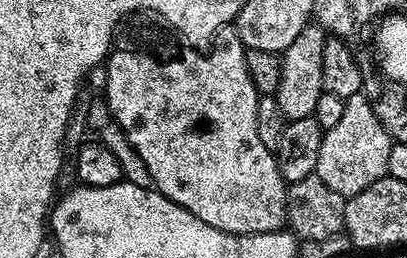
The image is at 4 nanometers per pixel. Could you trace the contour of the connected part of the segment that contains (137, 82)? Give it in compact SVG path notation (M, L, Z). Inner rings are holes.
M227 28L215 39L215 44L209 47L203 54L183 55L183 61L166 63L159 67L154 62L144 59L136 54L117 54L115 60L109 60L107 64L107 86L103 90L103 101L109 108L112 121L116 122L122 132L127 136L131 148L139 152L139 160L147 164L147 172L151 172L153 186L160 194L167 196L175 204L187 208L203 224L211 224L211 228L219 228L228 234L262 234L263 232L275 232L286 225L287 219L287 183L285 177L279 172L274 151L269 150L263 140L259 140L259 128L257 127L257 99L259 97L255 84L251 80L249 65L245 63L245 47L236 29Z

